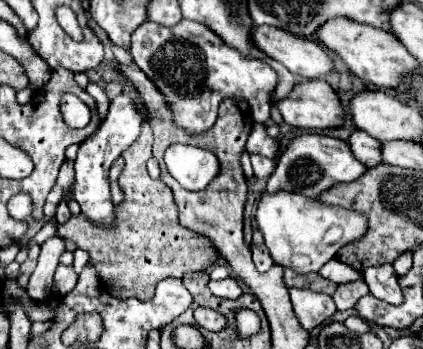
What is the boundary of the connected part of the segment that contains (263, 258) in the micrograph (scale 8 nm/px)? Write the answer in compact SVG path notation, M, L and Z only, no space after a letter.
M254 246L254 248L252 248L252 260L254 260L258 272L266 272L266 270L270 270L272 264L274 264L272 256L268 254L268 250L266 250L264 246Z

